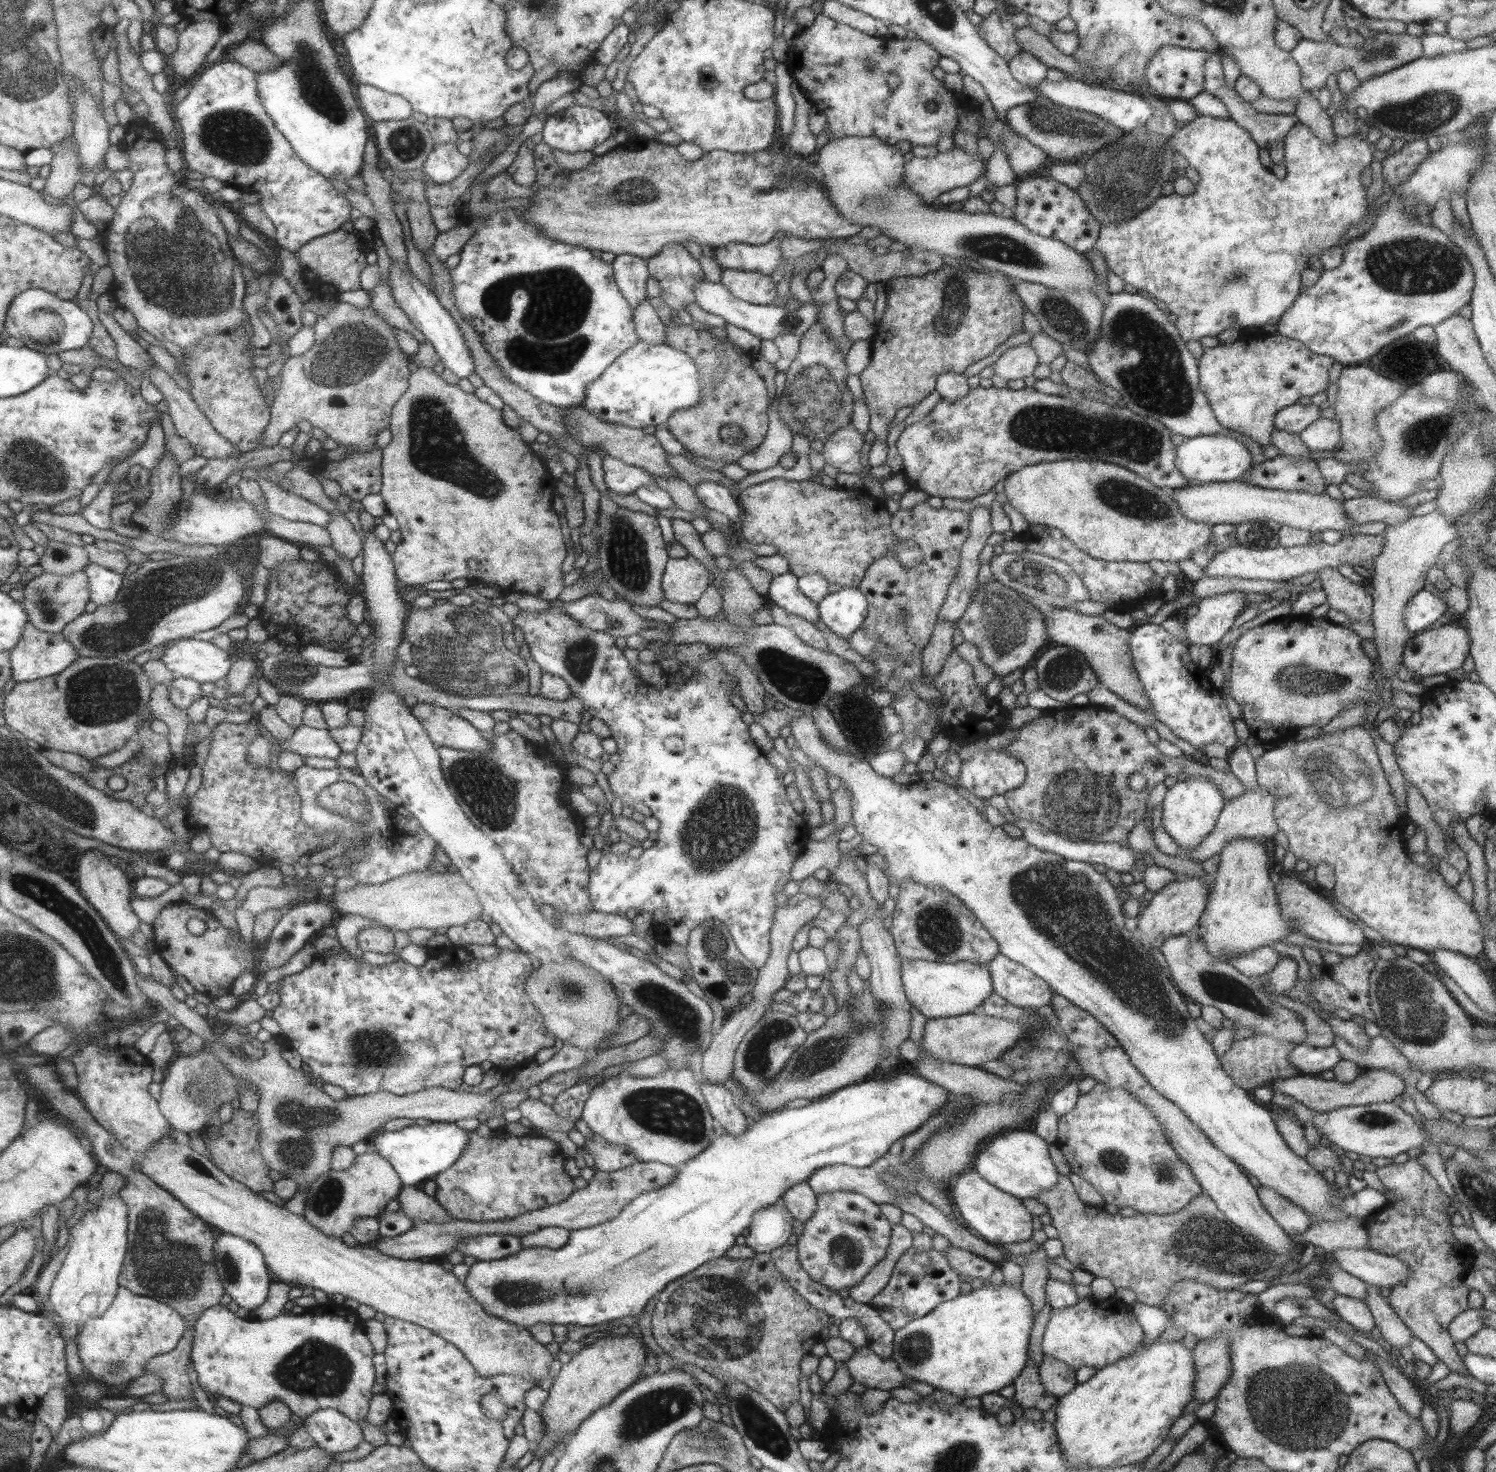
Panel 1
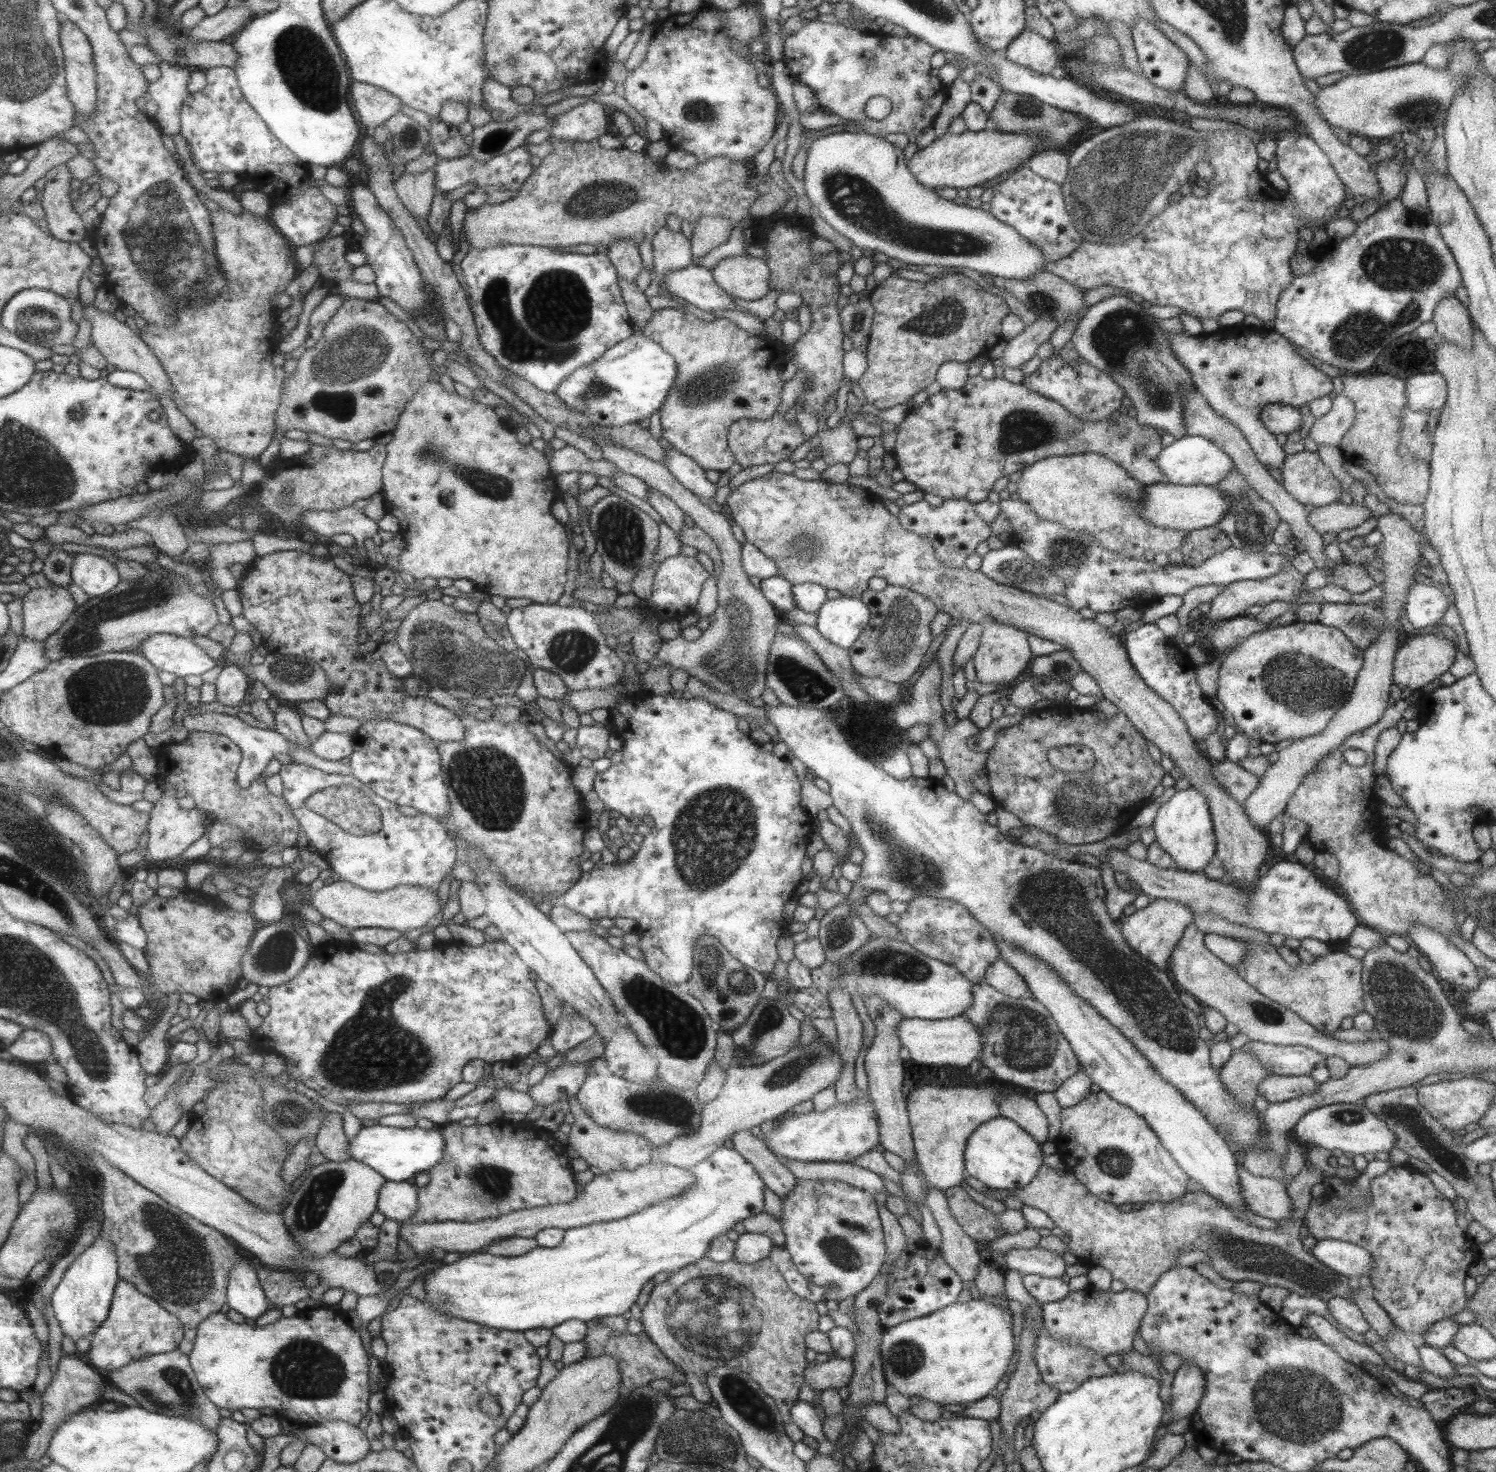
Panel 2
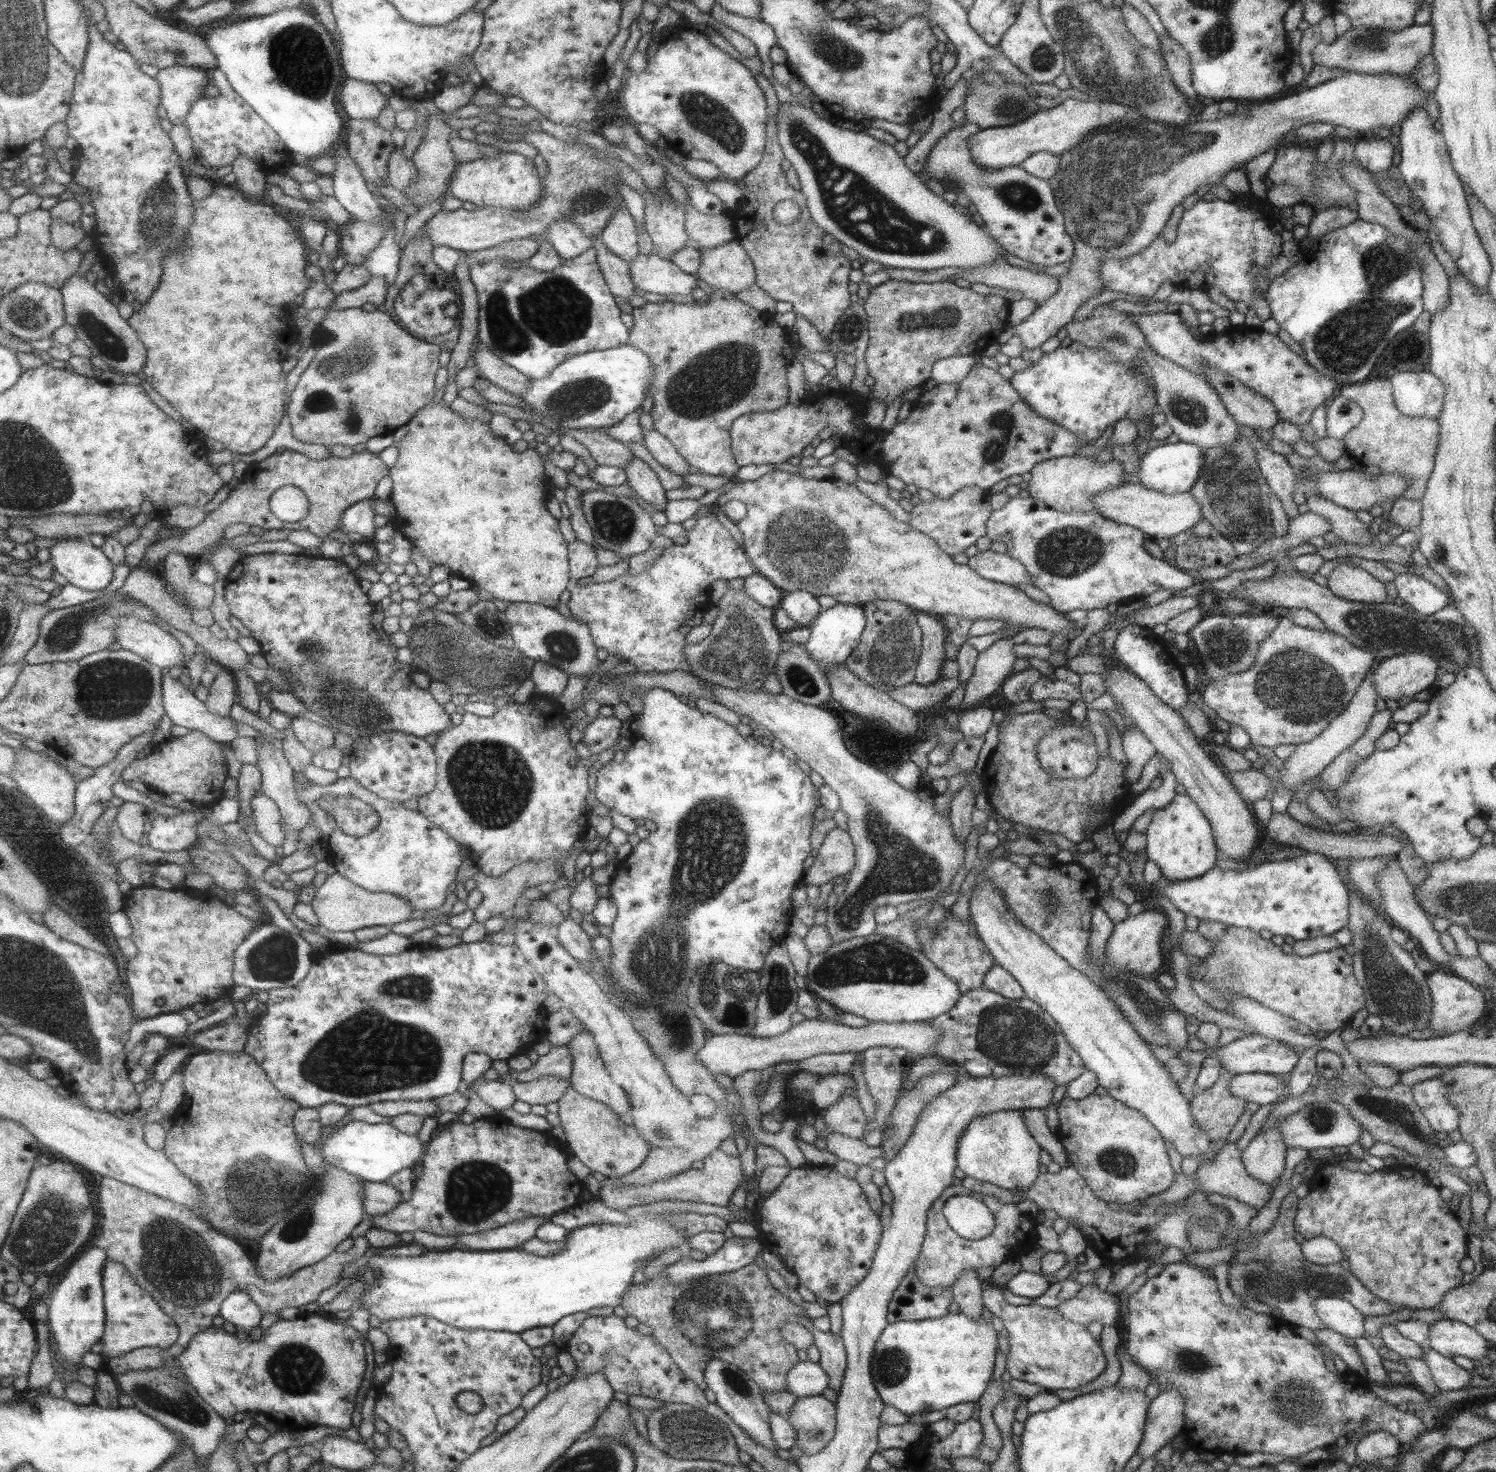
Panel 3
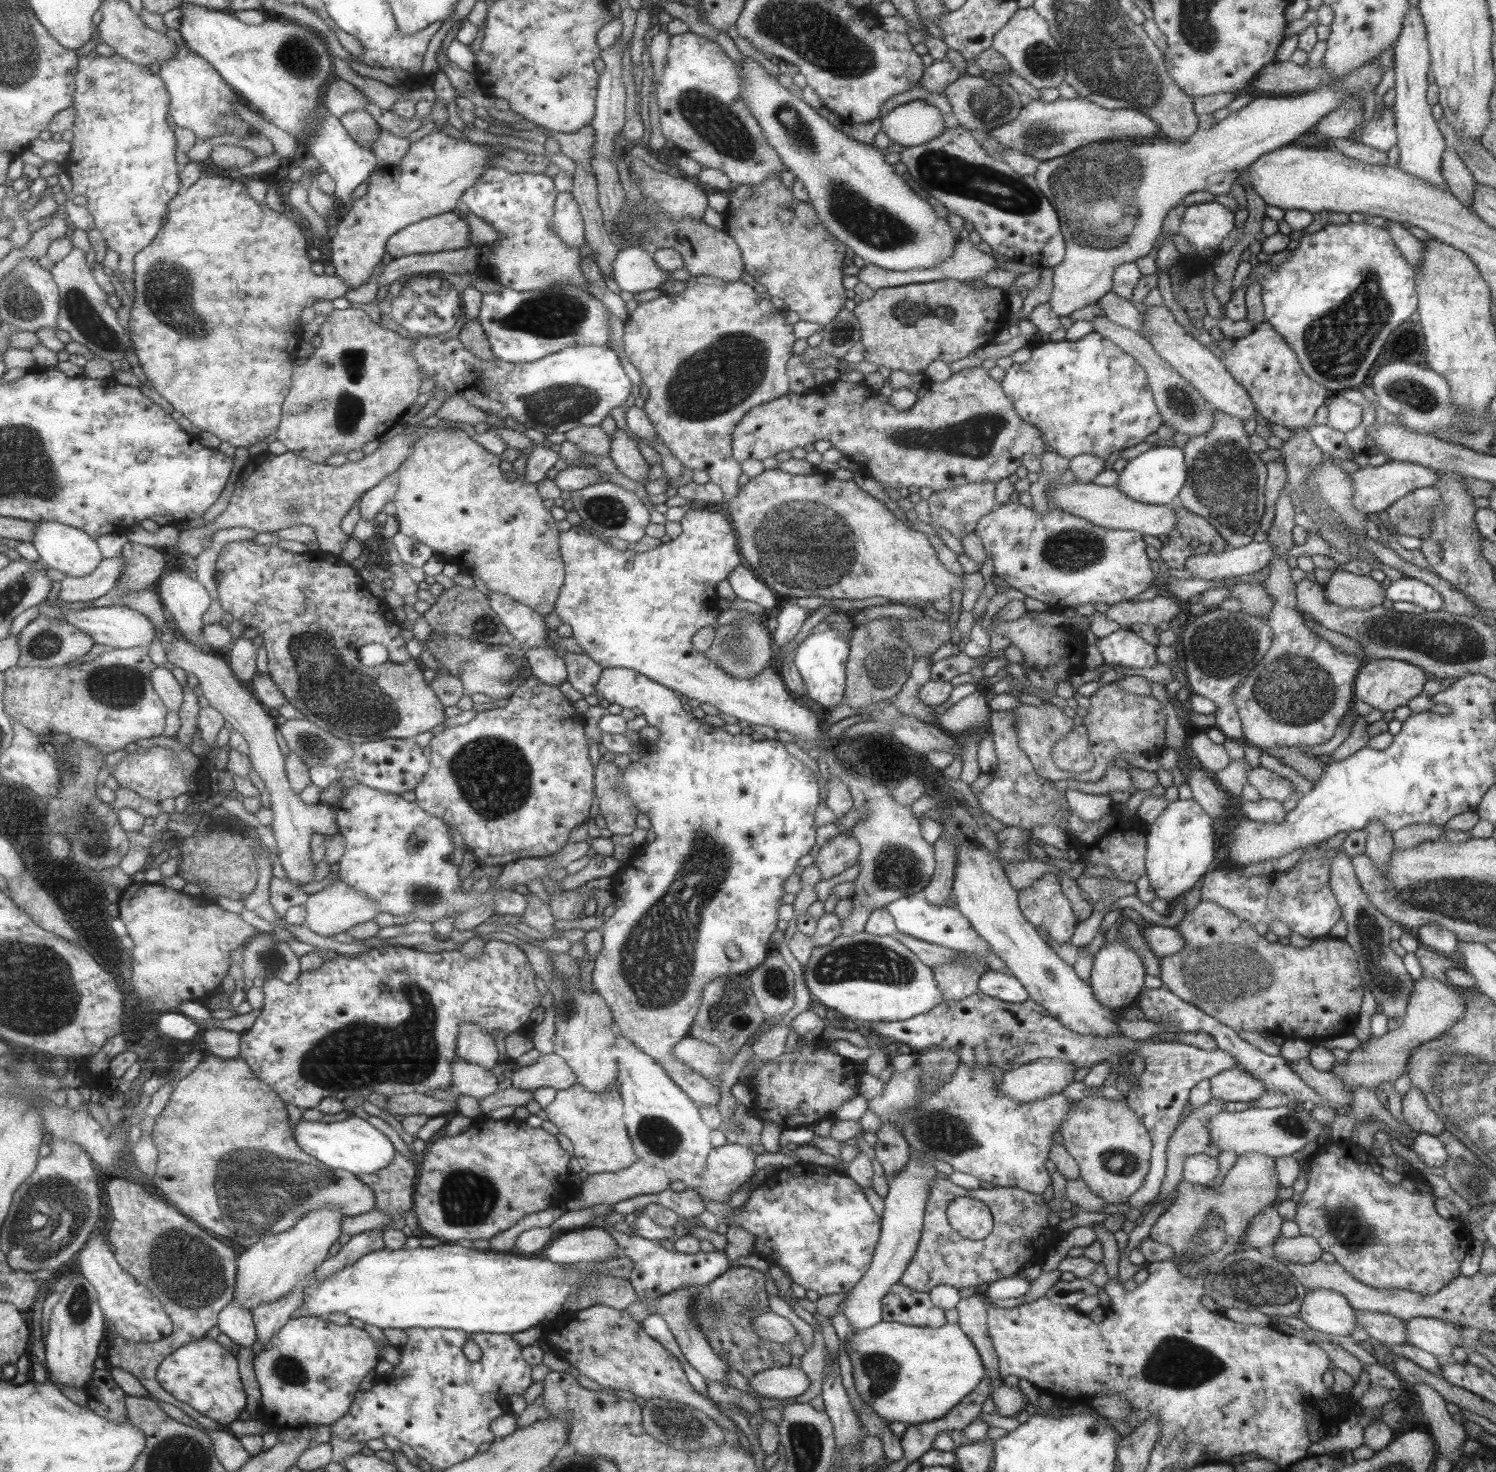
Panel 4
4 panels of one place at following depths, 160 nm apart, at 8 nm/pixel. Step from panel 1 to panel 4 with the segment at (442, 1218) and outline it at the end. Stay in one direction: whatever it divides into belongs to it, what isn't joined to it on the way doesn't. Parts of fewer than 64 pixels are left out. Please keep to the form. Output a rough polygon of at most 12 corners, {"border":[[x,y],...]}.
{"border":[[208,1053],[157,1117],[154,1187],[246,1249],[376,1209],[280,1093]]}

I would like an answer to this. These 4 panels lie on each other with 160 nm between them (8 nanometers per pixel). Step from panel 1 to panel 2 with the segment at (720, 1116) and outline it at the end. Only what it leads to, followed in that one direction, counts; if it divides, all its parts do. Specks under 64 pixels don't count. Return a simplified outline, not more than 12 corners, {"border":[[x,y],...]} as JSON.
{"border":[[749,1129],[733,1149],[781,1201],[797,1178]]}

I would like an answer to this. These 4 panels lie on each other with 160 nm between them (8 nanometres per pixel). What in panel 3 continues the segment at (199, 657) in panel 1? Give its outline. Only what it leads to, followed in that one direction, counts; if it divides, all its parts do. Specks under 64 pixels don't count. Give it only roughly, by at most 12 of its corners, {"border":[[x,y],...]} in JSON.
{"border":[[123,615],[117,643],[151,664],[185,668],[181,642],[154,622]]}

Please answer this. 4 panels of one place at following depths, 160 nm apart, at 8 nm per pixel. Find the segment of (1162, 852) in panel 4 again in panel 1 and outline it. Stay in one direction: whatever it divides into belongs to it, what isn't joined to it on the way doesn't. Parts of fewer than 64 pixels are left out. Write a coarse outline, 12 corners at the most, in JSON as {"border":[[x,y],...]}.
{"border":[[1205,777],[1176,782],[1160,825],[1185,855],[1225,804]]}

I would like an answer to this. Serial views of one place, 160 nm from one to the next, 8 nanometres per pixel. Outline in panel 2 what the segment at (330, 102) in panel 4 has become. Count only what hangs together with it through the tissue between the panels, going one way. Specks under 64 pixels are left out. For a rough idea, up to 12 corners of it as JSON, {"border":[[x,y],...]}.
{"border":[[353,80],[351,104],[369,131],[399,114],[402,100]]}

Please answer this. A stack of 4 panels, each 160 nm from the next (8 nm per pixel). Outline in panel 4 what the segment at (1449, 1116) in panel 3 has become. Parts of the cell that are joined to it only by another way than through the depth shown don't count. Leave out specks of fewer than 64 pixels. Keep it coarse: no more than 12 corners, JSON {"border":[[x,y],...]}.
{"border":[[1414,1086],[1402,1096],[1401,1116],[1410,1131],[1444,1131]]}

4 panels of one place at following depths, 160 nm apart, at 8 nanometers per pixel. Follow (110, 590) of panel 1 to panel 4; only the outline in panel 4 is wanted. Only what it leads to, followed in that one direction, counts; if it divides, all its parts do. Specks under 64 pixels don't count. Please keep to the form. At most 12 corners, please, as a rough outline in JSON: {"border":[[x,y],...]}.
{"border":[[39,521],[31,542],[47,566],[86,578],[104,559],[88,532]]}

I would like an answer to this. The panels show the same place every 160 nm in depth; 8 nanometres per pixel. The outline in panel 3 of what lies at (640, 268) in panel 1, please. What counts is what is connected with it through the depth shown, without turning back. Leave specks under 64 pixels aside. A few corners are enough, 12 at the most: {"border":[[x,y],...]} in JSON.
{"border":[[624,204],[611,214],[600,240],[610,253],[633,260],[636,227]]}

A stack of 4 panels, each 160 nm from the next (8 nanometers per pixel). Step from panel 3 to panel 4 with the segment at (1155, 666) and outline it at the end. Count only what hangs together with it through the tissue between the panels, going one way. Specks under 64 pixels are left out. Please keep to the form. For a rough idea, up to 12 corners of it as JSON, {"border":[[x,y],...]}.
{"border":[[1121,626],[1094,645],[1105,665],[1157,664],[1155,646]]}

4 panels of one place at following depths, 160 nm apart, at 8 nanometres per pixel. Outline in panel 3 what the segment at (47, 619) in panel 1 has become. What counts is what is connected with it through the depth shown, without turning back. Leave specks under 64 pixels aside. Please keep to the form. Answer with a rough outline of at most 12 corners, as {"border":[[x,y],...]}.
{"border":[[27,604],[3,665],[21,663],[37,645],[41,619],[52,610]]}

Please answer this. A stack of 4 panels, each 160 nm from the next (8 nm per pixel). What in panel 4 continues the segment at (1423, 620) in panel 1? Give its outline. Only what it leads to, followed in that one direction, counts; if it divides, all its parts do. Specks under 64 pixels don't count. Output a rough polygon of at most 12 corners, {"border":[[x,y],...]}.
{"border":[[1401,577],[1387,581],[1384,598],[1413,602],[1426,611],[1442,608],[1429,584]]}

